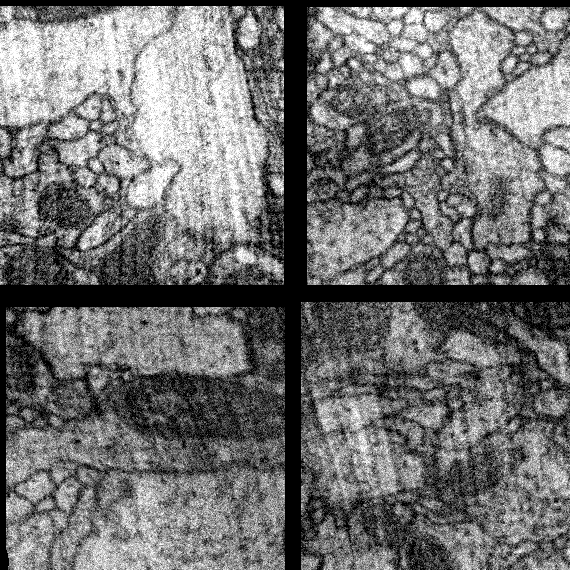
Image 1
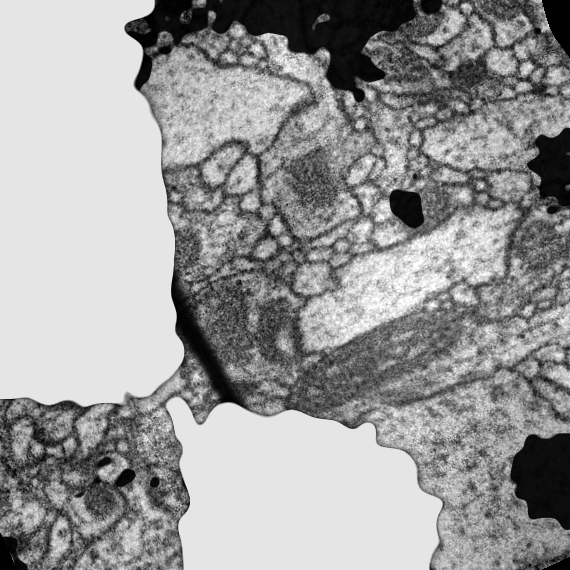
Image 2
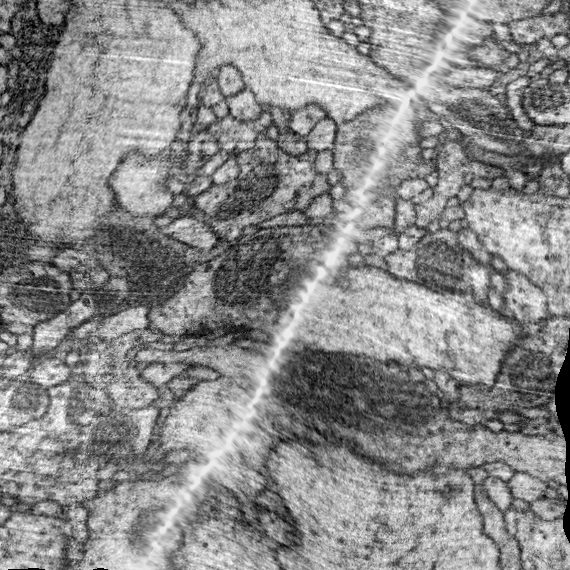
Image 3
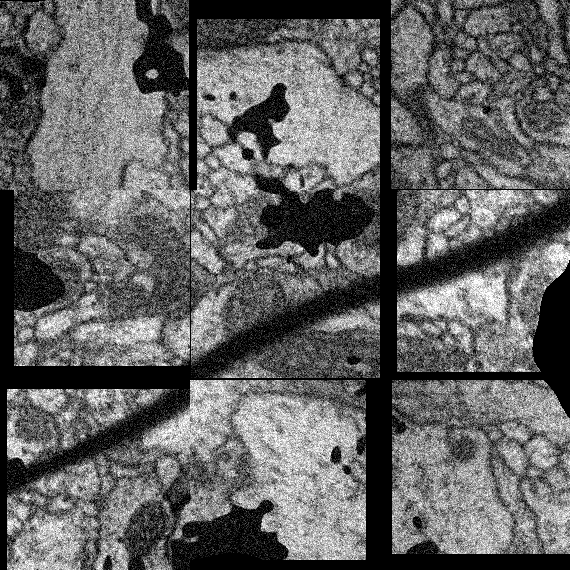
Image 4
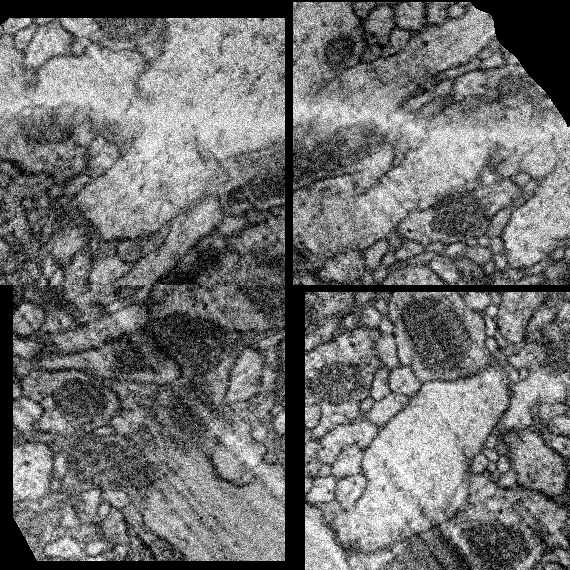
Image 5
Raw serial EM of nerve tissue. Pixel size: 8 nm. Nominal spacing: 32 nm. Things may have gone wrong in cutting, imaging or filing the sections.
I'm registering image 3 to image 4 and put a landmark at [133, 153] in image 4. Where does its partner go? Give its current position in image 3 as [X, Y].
[139, 136]

